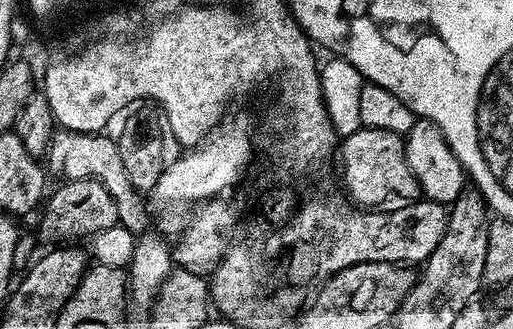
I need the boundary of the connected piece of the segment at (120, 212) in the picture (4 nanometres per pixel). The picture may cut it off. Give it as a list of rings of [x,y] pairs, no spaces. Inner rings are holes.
[[[66,130],[56,133],[45,157],[46,163],[49,162],[48,171],[51,174],[53,172],[61,176],[66,175],[68,181],[100,181],[101,186],[113,198],[118,221],[128,224],[127,227],[134,236],[144,235],[147,227],[141,222],[147,221],[149,216],[140,199],[142,197],[129,182],[126,168],[123,166],[120,145],[105,136],[107,135]]]

